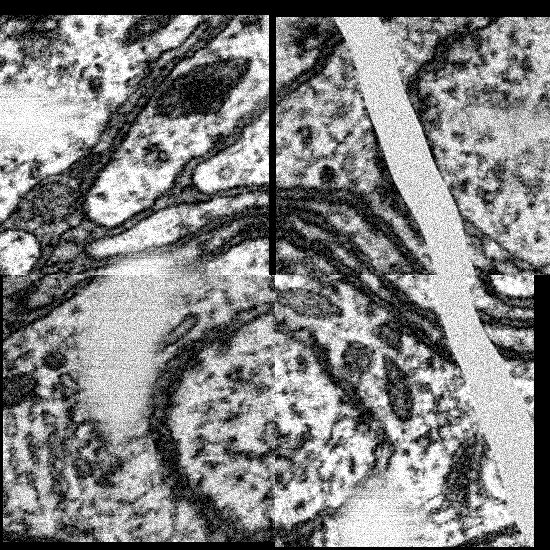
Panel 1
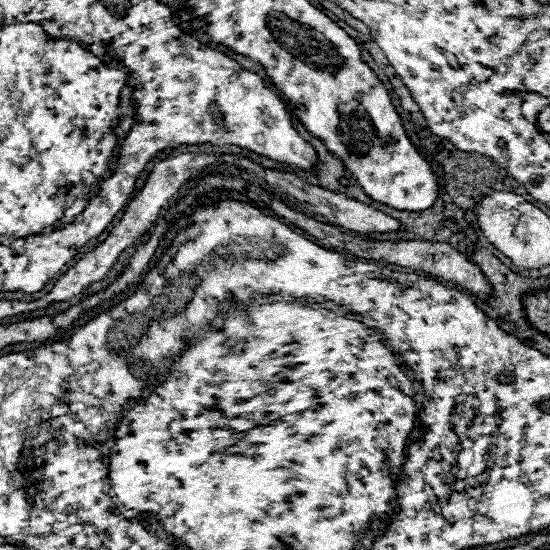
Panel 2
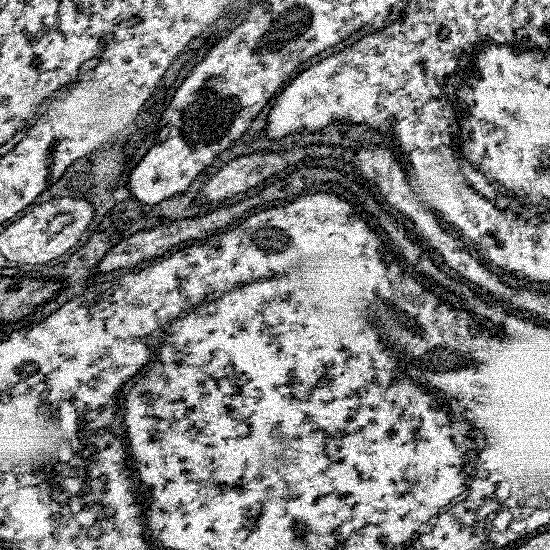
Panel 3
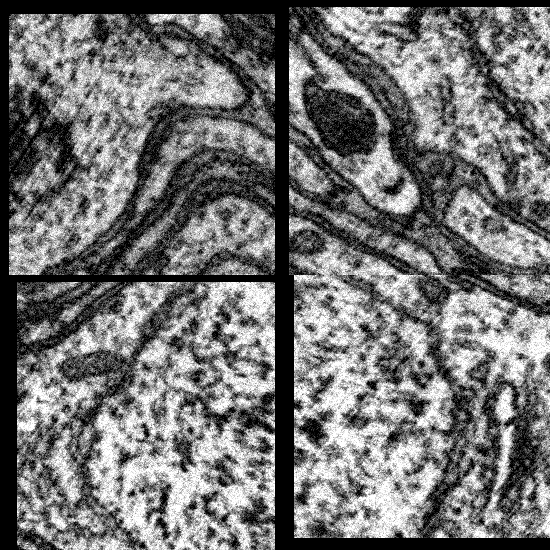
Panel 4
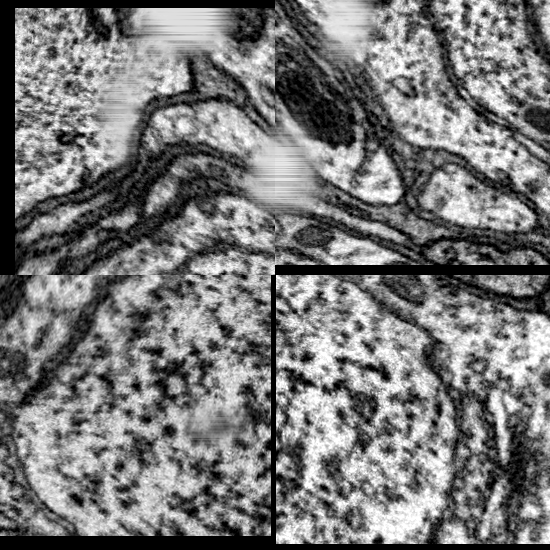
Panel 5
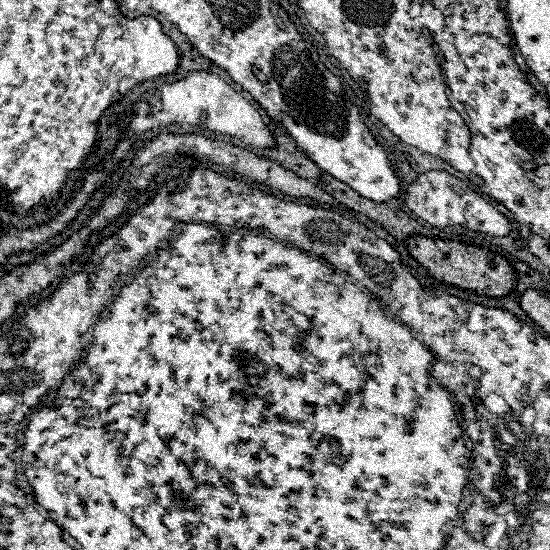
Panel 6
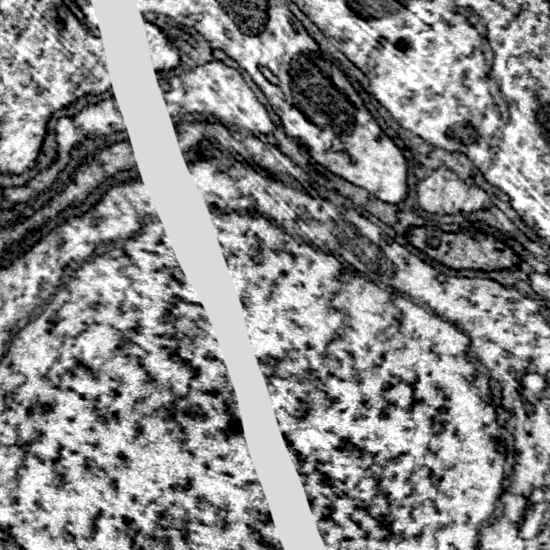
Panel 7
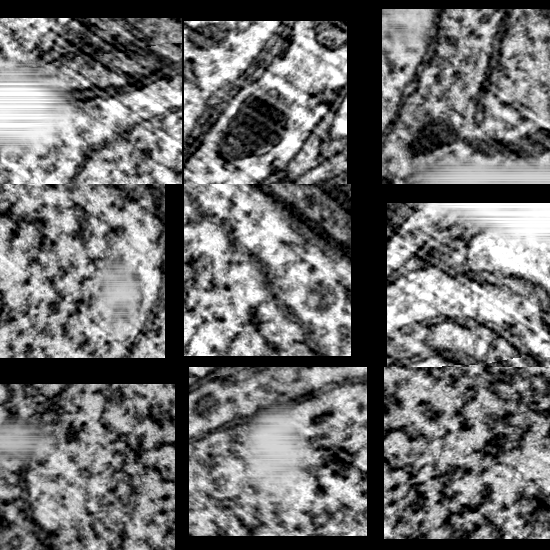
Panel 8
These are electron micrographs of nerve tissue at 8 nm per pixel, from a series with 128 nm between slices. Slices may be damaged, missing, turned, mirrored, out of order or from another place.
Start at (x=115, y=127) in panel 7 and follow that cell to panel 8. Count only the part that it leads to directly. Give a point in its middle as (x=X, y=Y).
(x=412, y=297)

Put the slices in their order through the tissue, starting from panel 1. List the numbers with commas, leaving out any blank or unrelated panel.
1, 2, 3, 4, 5, 6, 7, 8

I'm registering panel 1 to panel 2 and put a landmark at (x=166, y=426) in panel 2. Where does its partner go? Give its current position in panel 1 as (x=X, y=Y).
(x=346, y=421)

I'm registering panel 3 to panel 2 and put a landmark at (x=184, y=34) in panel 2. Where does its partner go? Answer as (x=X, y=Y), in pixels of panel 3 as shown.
(x=367, y=35)

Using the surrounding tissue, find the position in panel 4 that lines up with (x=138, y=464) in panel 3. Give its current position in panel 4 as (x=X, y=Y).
(x=421, y=460)

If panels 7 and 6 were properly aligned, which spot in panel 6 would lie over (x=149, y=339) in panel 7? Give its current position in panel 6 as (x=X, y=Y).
(x=167, y=338)

